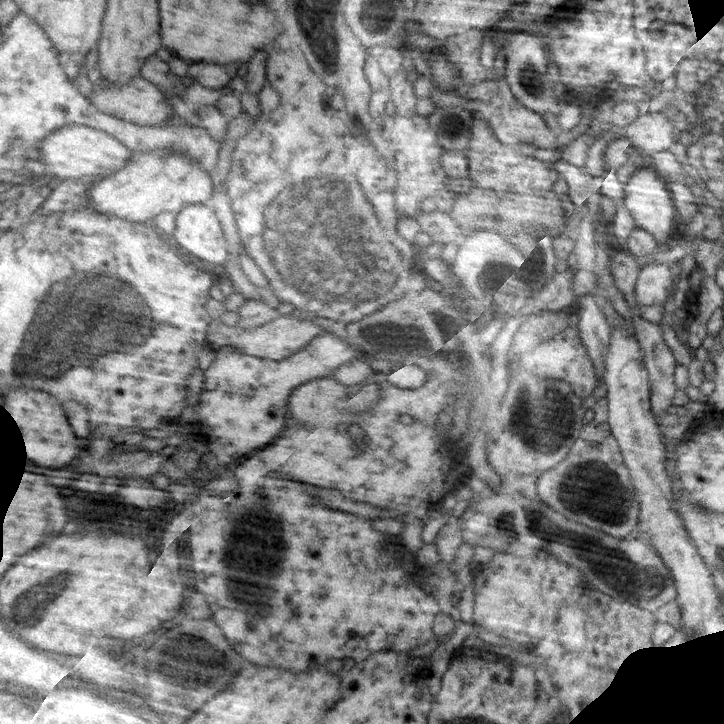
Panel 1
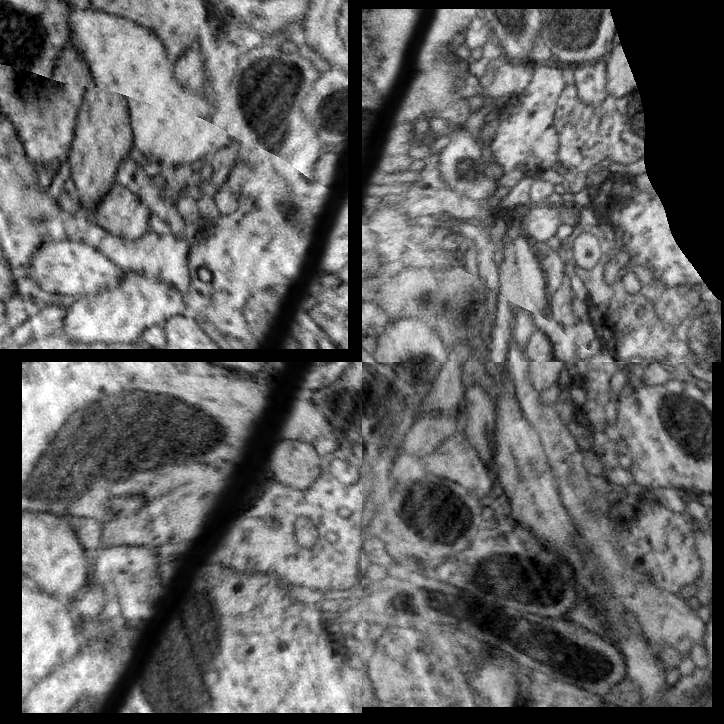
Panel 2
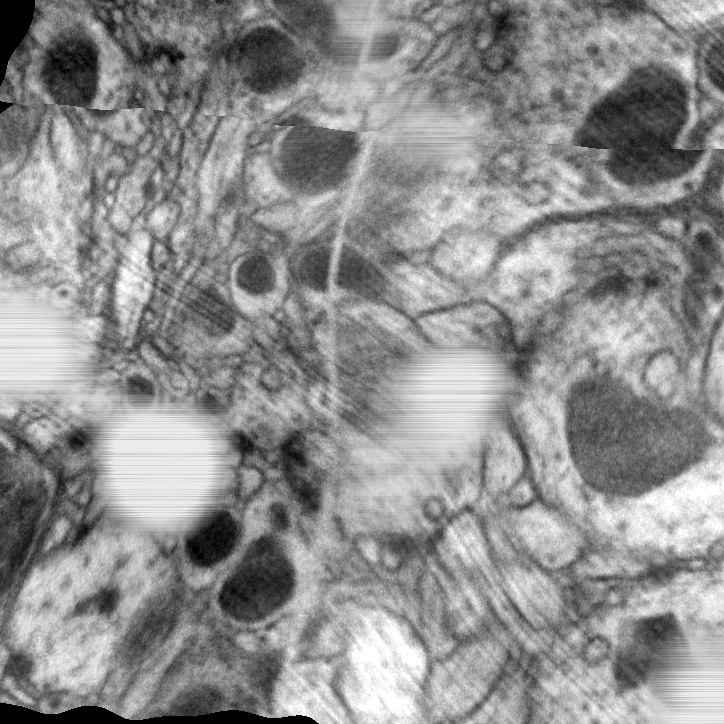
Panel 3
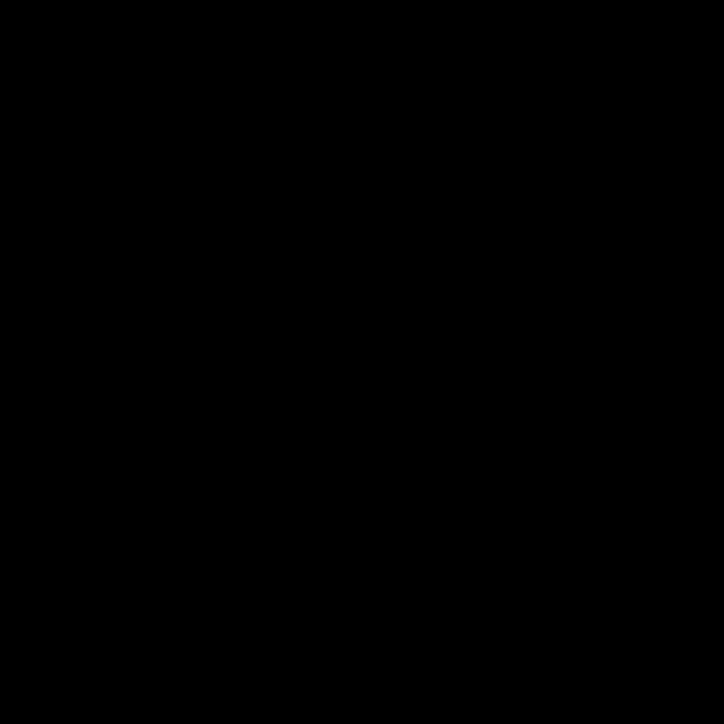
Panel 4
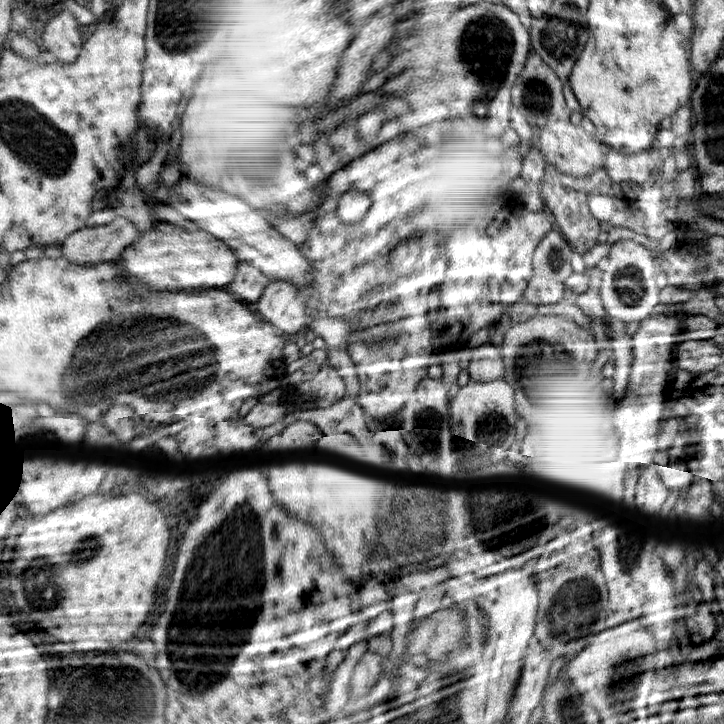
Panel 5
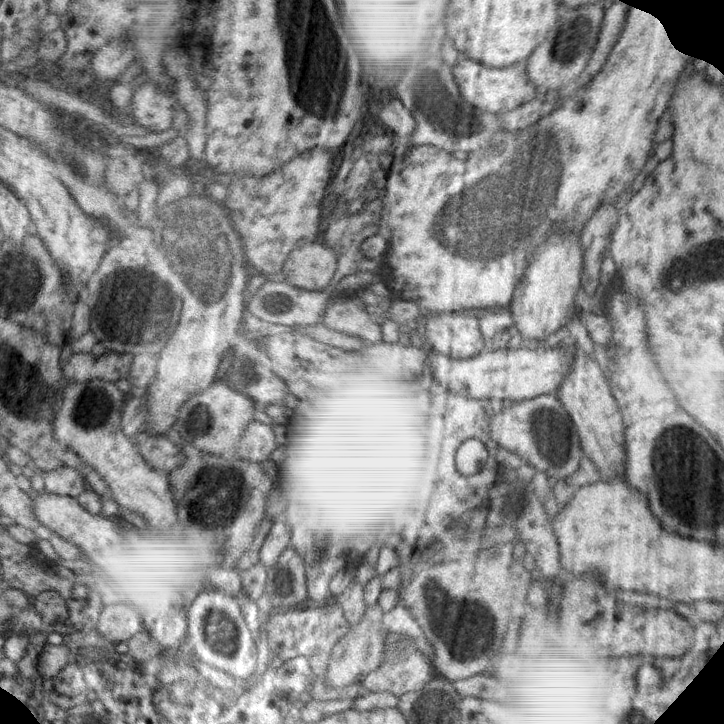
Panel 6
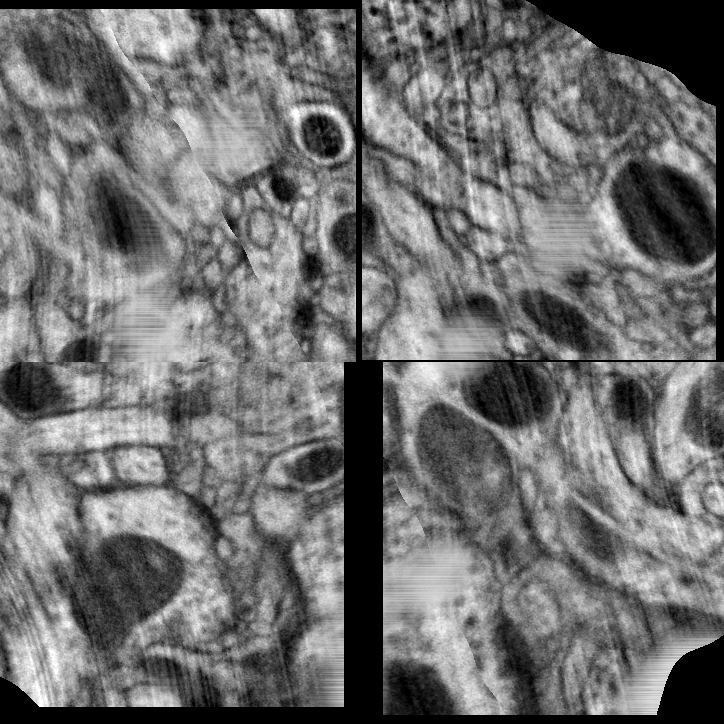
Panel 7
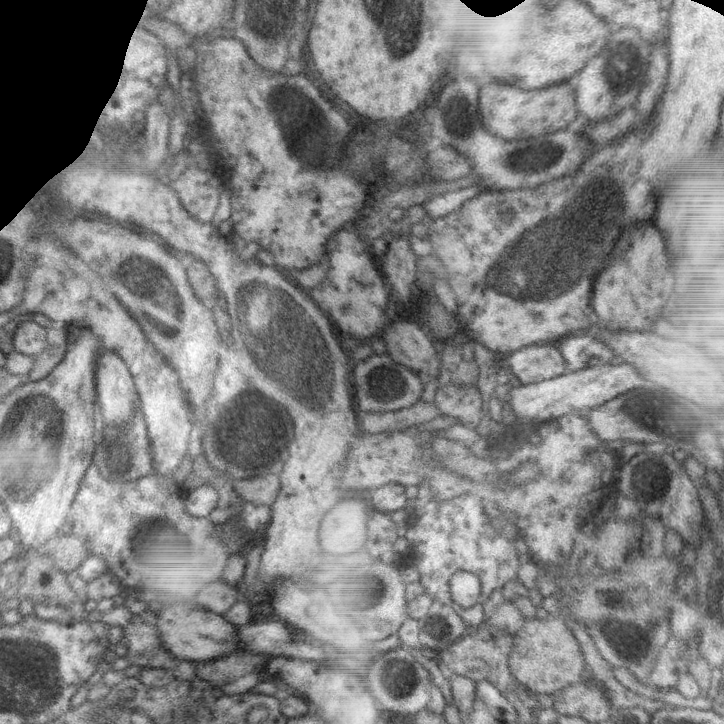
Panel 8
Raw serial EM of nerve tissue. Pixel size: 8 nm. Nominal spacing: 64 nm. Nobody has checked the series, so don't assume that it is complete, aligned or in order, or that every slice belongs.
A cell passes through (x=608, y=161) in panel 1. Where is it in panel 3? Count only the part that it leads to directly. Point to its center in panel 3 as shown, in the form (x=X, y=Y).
(x=88, y=329)

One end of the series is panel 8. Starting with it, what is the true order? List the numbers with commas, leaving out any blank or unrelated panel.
8, 7, 6, 5, 3, 2, 1

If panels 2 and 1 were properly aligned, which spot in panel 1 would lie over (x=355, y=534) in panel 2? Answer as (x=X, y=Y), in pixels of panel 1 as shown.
(x=422, y=440)

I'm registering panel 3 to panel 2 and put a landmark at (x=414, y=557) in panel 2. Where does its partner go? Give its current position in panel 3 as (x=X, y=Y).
(x=339, y=107)

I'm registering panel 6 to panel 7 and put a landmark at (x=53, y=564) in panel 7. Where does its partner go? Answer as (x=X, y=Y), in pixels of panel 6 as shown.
(x=557, y=234)

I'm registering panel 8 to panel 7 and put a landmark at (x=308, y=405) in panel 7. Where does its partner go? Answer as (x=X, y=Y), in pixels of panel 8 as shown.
(x=404, y=443)

